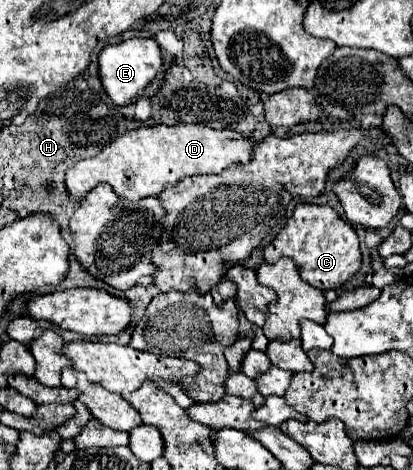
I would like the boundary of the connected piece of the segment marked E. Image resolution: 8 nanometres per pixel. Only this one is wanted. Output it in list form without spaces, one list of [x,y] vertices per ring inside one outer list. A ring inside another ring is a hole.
[[[129,39],[117,45],[107,45],[99,53],[99,79],[105,93],[115,105],[131,103],[161,69],[161,49],[155,39]]]

